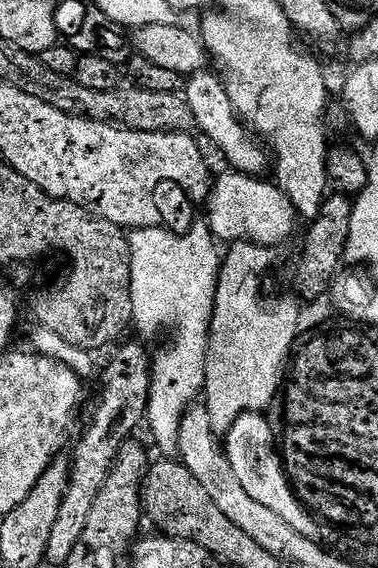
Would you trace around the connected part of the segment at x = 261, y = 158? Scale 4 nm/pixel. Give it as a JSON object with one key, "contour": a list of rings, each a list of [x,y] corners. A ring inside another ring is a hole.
{"contour":[[[199,72],[189,75],[185,79],[186,90],[184,89],[184,97],[188,108],[192,108],[194,113],[194,125],[199,131],[202,129],[226,153],[227,160],[234,165],[231,167],[237,173],[251,176],[261,175],[263,173],[261,170],[265,166],[267,169],[268,166],[267,151],[264,149],[263,143],[251,133],[247,124],[234,111],[234,105],[228,96],[223,79],[219,75],[217,78],[216,75],[210,73]]]}

